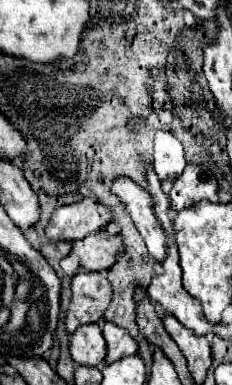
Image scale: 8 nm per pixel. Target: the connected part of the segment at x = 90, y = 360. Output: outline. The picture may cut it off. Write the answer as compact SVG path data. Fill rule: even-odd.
M85 324L79 326L69 342L71 358L77 364L85 366L101 366L105 358L105 340L101 334L101 328L97 324Z

